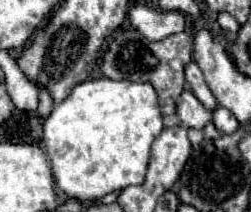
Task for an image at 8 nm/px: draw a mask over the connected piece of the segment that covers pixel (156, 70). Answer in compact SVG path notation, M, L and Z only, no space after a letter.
M117 30L107 50L99 60L99 72L111 80L131 80L131 82L149 82L157 90L161 114L175 114L175 102L185 88L185 66L193 60L193 42L185 32L171 34L165 40L151 42L141 36L137 30Z

